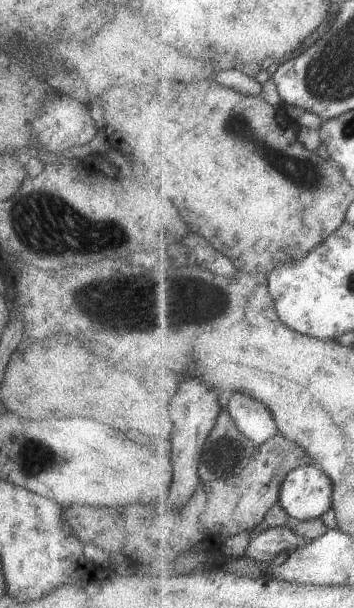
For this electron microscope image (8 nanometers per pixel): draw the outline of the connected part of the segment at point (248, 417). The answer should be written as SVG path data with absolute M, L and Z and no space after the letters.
M233 392L225 400L233 422L255 447L279 434L269 410L261 402L247 396L247 392Z

